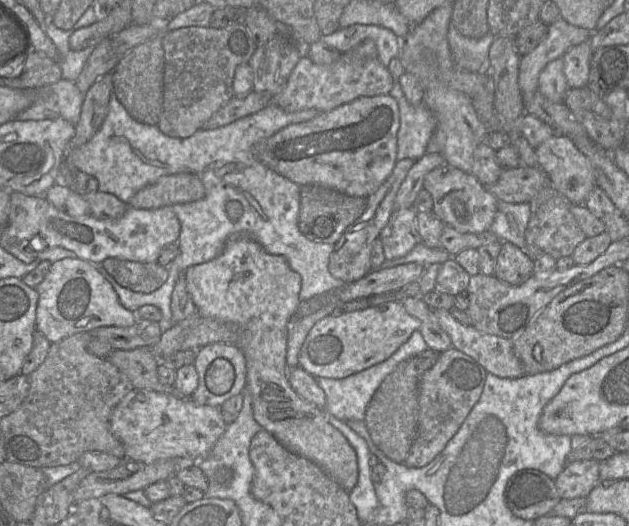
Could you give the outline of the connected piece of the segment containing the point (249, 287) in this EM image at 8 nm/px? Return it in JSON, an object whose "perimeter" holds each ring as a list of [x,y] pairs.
{"perimeter":[[[244,236],[228,240],[217,257],[190,266],[184,276],[198,314],[240,326],[235,344],[246,359],[246,389],[252,397],[257,423],[287,450],[317,464],[350,493],[359,478],[355,449],[330,424],[331,414],[299,396],[288,380],[288,324],[301,302],[301,276],[290,268],[284,256],[270,254],[257,241]]]}

